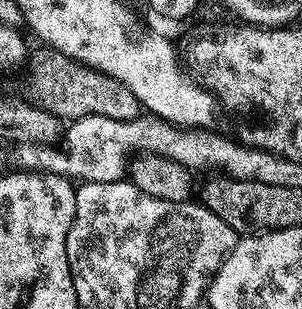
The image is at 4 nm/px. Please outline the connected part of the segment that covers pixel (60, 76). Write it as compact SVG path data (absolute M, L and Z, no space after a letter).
M48 52L36 62L32 70L32 82L36 85L39 105L59 120L75 120L90 116L106 116L113 120L130 121L142 114L138 96L126 88L114 76L106 76L78 60L64 54Z

